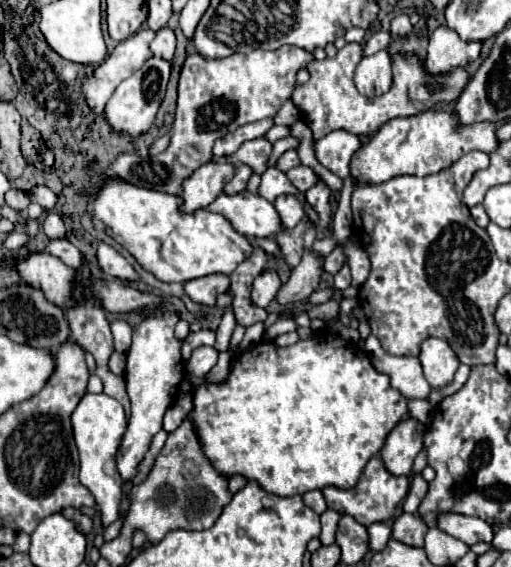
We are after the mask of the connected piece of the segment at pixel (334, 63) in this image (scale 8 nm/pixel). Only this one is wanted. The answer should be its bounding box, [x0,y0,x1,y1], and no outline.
[293,43,471,140]

